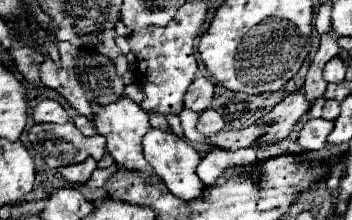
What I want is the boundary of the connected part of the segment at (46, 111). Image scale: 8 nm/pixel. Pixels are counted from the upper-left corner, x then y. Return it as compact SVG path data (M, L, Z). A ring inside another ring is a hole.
M42 99L32 111L36 123L66 123L70 121L66 109L56 99Z

